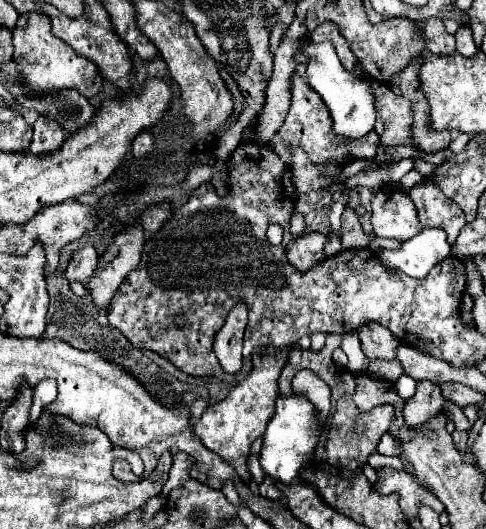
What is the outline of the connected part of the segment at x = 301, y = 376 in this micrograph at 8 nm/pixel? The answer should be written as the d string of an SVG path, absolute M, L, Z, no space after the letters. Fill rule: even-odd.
M298 371L292 379L292 389L294 393L306 395L318 409L320 419L326 421L328 413L330 413L330 401L328 401L328 385L316 375L316 373L308 373L308 371Z

